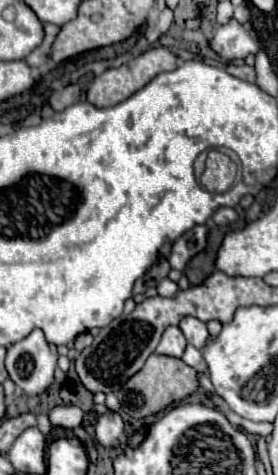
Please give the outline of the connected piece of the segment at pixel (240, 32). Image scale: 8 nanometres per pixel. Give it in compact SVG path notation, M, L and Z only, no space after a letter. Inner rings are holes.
M234 17L224 23L216 25L216 31L210 39L210 47L224 59L246 59L248 55L256 55L260 51L258 37L238 23Z

